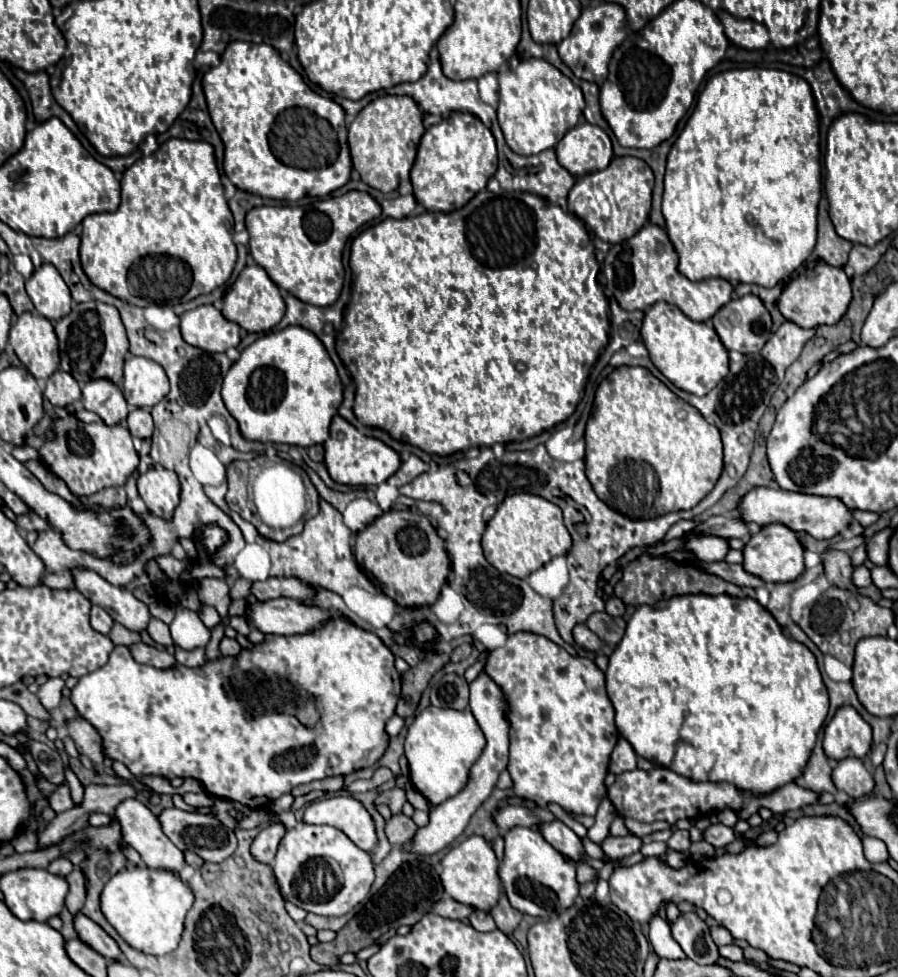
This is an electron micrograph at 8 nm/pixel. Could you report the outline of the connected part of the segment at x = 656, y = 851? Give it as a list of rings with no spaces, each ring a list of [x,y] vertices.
[[[651,841],[651,843],[645,843],[639,851],[641,851],[643,855],[663,855],[663,853],[665,853],[665,841]]]

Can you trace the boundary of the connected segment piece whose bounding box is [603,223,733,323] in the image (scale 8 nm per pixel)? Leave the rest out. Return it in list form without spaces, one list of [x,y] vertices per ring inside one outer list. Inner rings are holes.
[[[647,223],[631,239],[611,245],[603,261],[603,279],[605,279],[603,287],[611,291],[611,295],[617,299],[621,309],[645,311],[653,303],[665,301],[669,305],[679,307],[691,321],[703,323],[711,319],[719,307],[731,301],[733,287],[725,279],[707,279],[707,281],[691,283],[685,275],[677,271],[677,261],[679,261],[677,253],[667,233],[661,227]],[[659,245],[663,245],[663,253],[657,253]]]

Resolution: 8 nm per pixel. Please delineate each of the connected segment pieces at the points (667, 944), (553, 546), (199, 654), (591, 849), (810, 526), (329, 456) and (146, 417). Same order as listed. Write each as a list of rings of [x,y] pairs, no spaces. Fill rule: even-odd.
[[[655,915],[649,929],[651,929],[649,931],[649,943],[659,957],[667,957],[667,959],[683,959],[685,957],[679,943],[671,937],[671,929],[669,929],[667,921],[663,921],[661,917]]]
[[[519,493],[507,497],[499,505],[495,517],[487,523],[481,543],[485,559],[499,573],[509,573],[523,579],[537,571],[541,565],[549,563],[553,557],[565,555],[571,549],[571,535],[563,525],[563,515],[557,505],[539,495]]]
[[[175,645],[175,659],[177,659],[177,663],[181,663],[185,667],[201,667],[205,663],[205,649],[195,647],[195,649],[187,651],[187,649],[181,649]]]
[[[585,837],[585,839],[581,839],[581,841],[583,841],[583,849],[585,849],[585,853],[587,853],[587,855],[591,855],[593,859],[599,859],[599,857],[601,857],[603,861],[609,861],[609,857],[605,857],[605,855],[603,855],[603,851],[599,849],[599,845],[597,845],[597,843],[593,843],[593,841],[591,841],[591,839],[587,839],[587,837]]]
[[[757,487],[749,491],[743,501],[739,515],[747,523],[757,523],[761,527],[769,523],[783,523],[789,529],[797,533],[809,533],[815,539],[831,539],[839,535],[843,529],[847,529],[853,521],[851,509],[843,505],[837,497],[817,497],[817,495],[807,495],[807,493],[793,493],[793,491],[783,491],[783,489],[771,489],[771,487]]]
[[[335,415],[331,421],[329,439],[325,441],[325,465],[335,483],[341,485],[379,485],[399,469],[401,459],[397,451],[387,447],[383,441],[361,435],[351,423]]]
[[[133,409],[127,417],[127,427],[133,437],[149,439],[153,435],[153,419],[149,409]]]

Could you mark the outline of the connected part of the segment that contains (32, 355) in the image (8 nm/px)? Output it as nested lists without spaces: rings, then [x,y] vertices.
[[[23,313],[9,331],[9,343],[21,363],[37,379],[47,379],[59,367],[57,335],[53,325],[39,313]]]

